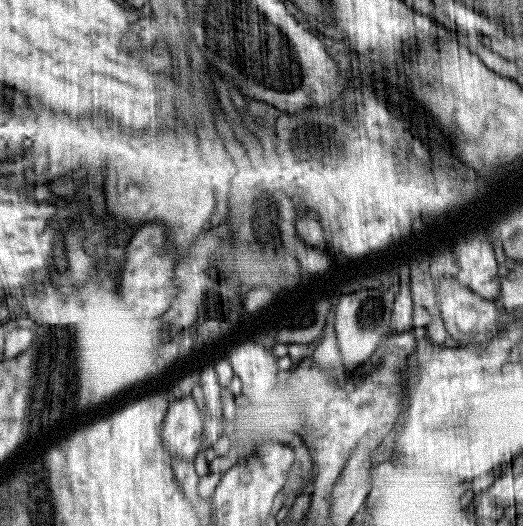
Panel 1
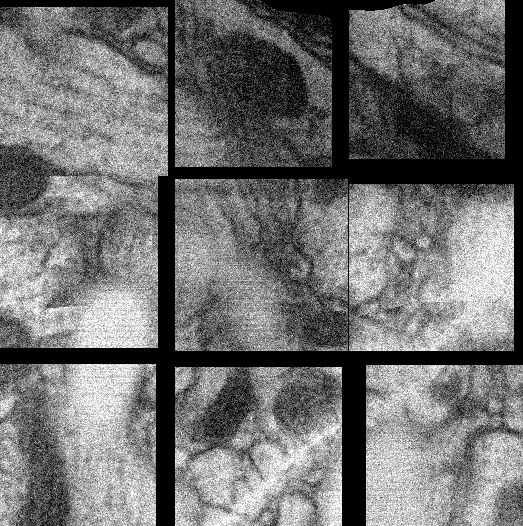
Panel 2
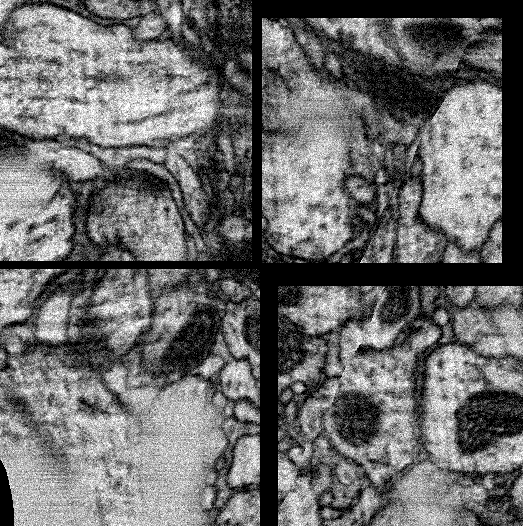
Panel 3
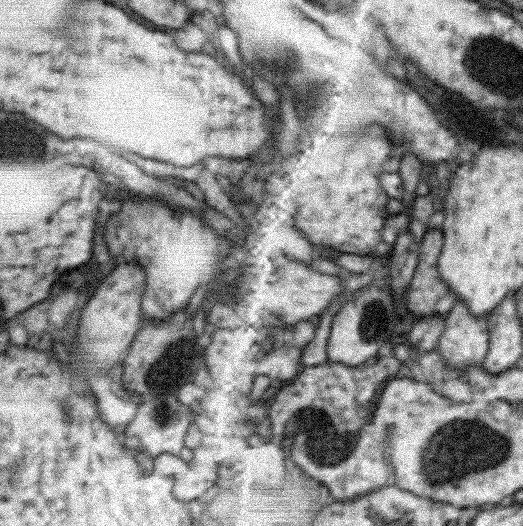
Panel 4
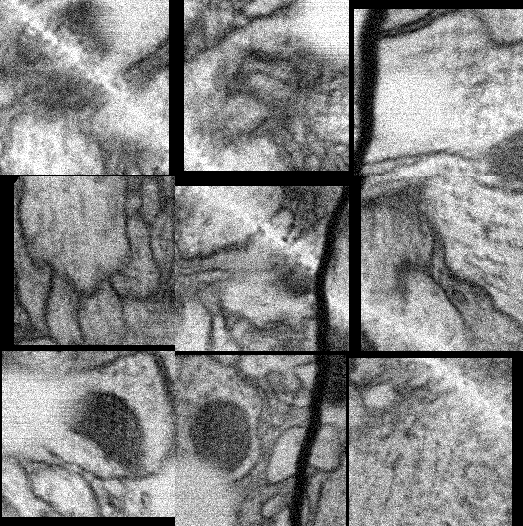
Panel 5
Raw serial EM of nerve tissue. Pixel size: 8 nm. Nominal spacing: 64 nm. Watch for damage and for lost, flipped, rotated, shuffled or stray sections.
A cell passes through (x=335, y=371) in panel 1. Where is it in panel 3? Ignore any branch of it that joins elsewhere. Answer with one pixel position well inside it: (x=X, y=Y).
(x=334, y=368)

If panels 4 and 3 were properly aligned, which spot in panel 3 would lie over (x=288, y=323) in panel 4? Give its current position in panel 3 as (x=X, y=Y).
(x=302, y=335)

